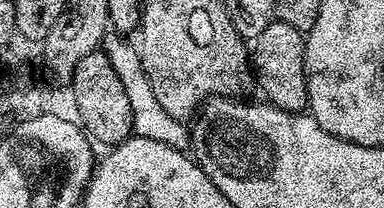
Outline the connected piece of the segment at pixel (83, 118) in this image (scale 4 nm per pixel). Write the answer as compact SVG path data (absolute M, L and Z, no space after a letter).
M101 50L84 54L84 58L76 62L76 70L69 87L74 88L77 119L95 141L103 140L106 146L117 146L131 136L134 130L132 102L128 102L128 94L124 91L124 82L120 82L120 74L112 70L112 62L108 62L108 58Z

